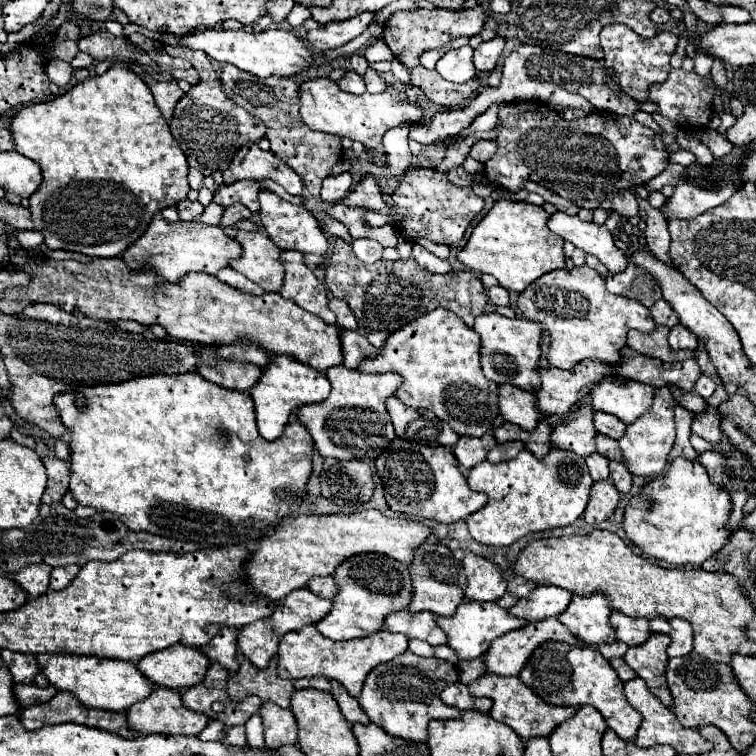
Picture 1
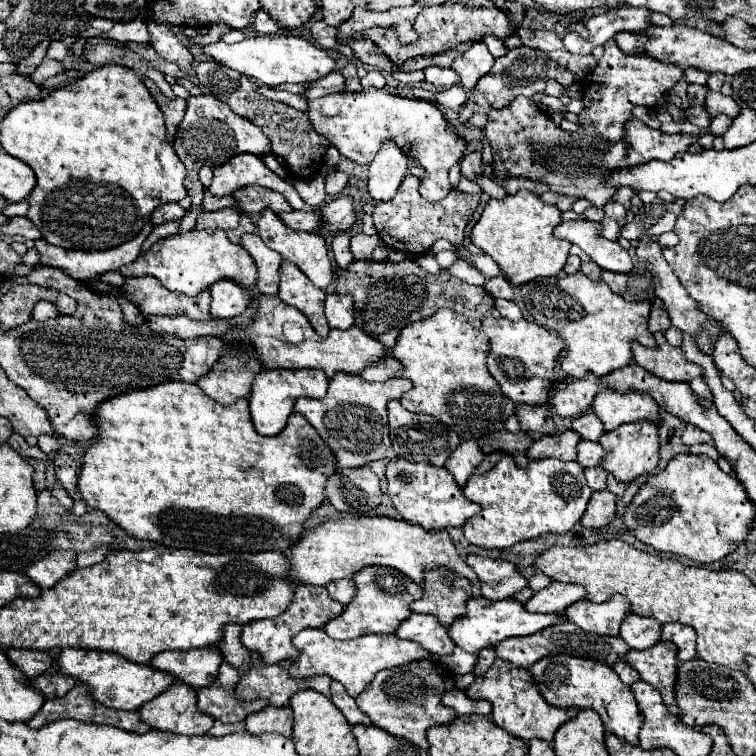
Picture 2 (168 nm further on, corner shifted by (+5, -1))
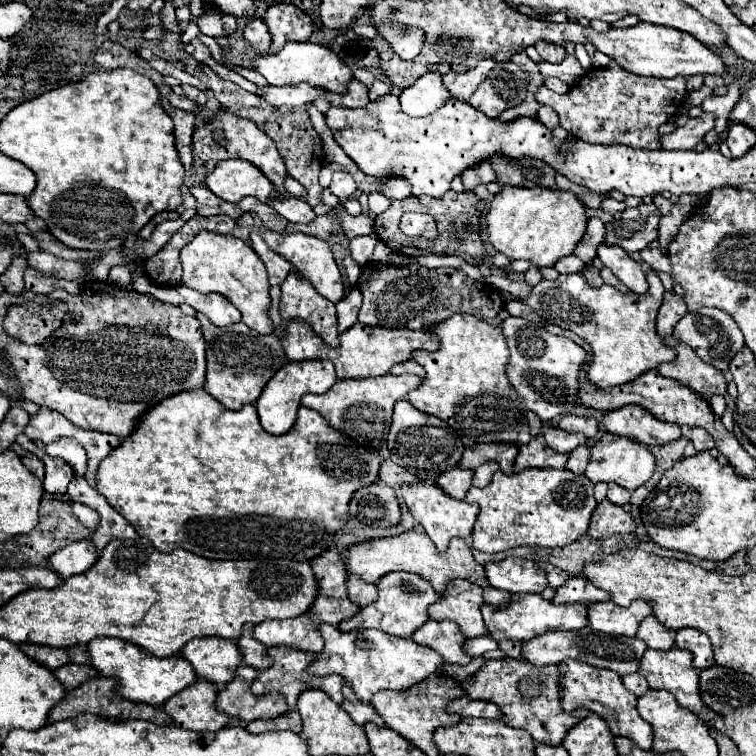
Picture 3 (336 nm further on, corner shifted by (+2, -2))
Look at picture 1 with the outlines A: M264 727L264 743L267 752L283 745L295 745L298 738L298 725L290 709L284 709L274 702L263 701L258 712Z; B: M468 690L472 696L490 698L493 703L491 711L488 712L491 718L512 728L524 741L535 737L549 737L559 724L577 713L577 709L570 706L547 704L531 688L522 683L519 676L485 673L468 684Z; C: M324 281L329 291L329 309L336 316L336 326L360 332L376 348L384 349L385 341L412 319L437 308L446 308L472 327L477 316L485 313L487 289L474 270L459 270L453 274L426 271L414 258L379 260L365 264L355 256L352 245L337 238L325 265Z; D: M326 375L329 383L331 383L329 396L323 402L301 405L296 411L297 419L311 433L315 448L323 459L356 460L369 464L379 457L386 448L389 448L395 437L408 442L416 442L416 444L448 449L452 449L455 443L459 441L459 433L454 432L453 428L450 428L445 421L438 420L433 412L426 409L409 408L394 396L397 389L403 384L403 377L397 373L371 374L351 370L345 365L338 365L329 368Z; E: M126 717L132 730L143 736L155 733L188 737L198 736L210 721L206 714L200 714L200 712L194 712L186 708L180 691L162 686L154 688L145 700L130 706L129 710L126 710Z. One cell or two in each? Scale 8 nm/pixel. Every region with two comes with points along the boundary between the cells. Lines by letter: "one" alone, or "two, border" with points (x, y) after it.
A: one
B: one
C: two, border (330, 296), (343, 299), (348, 304), (357, 322), (356, 331)
D: two, border (393, 395), (385, 401), (385, 406), (396, 436)
E: one

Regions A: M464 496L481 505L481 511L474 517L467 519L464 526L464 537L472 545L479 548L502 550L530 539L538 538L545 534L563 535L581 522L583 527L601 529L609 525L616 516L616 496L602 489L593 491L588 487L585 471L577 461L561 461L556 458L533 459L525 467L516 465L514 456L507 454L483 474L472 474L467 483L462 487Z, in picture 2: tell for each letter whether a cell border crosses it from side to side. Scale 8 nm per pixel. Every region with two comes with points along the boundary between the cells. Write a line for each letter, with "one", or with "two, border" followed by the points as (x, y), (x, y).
A: two, border (593, 491), (580, 517), (581, 521)

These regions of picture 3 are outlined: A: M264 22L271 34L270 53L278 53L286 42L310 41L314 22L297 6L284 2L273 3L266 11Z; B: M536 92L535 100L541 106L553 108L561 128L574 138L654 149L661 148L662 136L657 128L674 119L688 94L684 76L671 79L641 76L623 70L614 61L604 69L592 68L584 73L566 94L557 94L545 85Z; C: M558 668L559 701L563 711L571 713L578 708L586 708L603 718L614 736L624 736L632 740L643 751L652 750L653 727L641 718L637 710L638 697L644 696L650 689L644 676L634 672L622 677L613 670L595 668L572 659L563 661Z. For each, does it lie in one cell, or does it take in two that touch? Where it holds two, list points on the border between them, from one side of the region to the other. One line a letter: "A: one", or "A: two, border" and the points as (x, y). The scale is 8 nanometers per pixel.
A: one
B: one
C: two, border (622, 677), (622, 683), (637, 697)

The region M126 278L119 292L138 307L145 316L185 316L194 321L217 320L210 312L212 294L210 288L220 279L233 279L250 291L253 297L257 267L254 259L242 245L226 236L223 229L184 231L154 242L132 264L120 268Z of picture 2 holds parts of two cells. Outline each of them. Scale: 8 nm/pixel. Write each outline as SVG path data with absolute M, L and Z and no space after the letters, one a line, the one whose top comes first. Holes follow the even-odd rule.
M194 228L159 239L119 272L125 278L156 277L169 291L189 296L211 287L220 279L233 279L248 289L252 297L256 294L257 267L254 259L242 245L232 242L223 229Z
M146 276L126 278L119 292L138 307L145 316L165 315L170 317L185 316L194 321L217 320L210 312L212 294L210 288L189 296L172 292L162 285L156 277Z

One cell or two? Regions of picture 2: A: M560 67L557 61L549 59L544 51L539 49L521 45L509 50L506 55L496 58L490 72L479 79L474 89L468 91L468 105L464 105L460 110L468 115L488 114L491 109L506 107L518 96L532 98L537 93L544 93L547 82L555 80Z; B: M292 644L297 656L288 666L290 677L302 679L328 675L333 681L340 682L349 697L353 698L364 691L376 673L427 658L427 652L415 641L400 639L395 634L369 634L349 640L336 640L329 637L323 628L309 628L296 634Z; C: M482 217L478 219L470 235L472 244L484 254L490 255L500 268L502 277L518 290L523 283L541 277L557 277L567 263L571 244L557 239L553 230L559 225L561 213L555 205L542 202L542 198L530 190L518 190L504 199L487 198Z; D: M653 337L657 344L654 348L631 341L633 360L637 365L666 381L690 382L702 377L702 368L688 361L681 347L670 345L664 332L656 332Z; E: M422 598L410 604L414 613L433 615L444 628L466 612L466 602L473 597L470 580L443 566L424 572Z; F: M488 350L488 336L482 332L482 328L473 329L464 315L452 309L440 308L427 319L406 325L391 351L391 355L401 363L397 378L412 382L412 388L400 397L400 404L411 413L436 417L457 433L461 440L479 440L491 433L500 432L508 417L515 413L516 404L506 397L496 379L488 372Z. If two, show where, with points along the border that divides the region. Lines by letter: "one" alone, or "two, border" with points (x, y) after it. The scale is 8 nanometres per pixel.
A: one
B: one
C: one
D: one
E: one
F: one

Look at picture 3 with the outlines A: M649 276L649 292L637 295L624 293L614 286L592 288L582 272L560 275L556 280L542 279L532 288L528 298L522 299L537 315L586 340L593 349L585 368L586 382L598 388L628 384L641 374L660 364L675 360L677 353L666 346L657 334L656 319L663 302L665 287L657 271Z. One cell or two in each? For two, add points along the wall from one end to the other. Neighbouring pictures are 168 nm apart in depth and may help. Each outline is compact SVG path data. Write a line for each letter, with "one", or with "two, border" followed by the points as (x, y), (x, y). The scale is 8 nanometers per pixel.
A: one

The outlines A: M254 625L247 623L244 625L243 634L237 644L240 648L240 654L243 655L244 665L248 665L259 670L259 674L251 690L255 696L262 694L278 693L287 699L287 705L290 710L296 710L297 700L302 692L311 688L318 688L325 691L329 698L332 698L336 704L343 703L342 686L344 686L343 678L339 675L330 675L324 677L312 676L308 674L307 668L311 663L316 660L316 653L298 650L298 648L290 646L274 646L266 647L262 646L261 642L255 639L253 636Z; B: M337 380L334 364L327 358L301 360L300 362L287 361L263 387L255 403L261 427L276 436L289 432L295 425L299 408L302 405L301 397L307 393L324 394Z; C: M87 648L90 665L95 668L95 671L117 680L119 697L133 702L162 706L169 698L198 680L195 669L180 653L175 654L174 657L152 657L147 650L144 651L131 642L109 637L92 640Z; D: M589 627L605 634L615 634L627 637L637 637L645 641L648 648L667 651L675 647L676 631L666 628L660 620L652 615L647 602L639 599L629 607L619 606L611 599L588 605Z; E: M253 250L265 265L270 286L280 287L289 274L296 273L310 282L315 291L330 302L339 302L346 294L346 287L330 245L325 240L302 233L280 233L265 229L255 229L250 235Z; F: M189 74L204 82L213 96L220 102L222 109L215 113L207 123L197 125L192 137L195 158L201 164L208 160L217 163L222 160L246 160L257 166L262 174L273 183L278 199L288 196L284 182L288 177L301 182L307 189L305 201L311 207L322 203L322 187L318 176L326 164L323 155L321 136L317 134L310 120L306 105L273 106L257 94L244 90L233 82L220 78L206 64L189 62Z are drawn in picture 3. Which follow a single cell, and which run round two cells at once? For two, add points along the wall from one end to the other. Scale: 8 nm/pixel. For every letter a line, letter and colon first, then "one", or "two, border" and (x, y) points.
A: two, border (268, 649), (267, 654), (271, 659), (271, 664), (260, 671)
B: one
C: one
D: two, border (652, 615), (647, 615), (638, 624), (635, 632), (636, 636)
E: two, border (262, 232), (264, 241), (284, 257), (296, 272)
F: two, border (222, 109), (250, 119), (274, 143), (289, 176)

